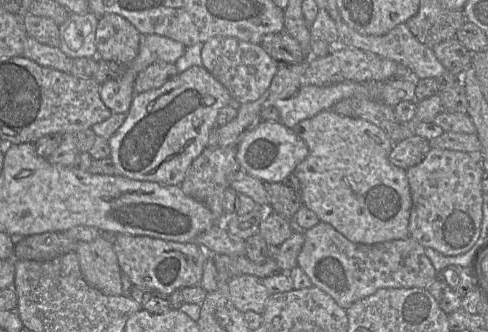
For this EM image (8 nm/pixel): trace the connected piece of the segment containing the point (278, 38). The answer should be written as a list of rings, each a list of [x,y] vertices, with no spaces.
[[[286,30],[265,35],[260,45],[275,61],[278,68],[296,65],[305,60],[299,42]]]

